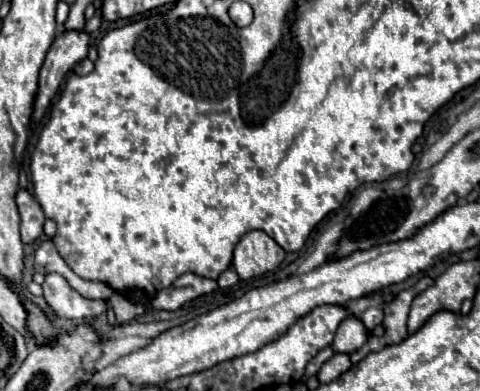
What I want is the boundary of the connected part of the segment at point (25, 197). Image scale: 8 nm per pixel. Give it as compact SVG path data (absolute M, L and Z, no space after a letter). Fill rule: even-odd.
M20 188L16 194L16 206L22 218L20 224L20 232L22 232L22 242L34 242L38 236L42 236L42 226L44 226L44 212L40 208L40 204L34 200L34 196L26 190Z

